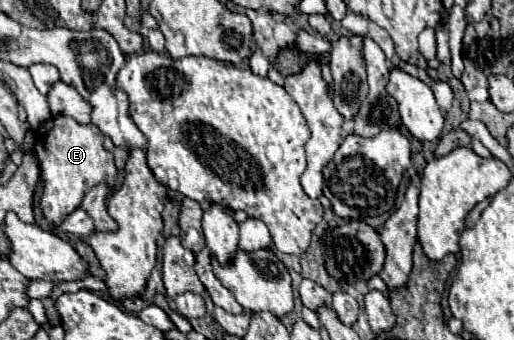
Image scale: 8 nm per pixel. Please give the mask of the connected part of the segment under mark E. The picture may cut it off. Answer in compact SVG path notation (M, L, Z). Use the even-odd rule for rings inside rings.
M68 116L50 118L36 130L34 154L40 164L40 182L42 182L40 208L46 220L60 224L70 212L74 212L80 206L82 196L100 182L114 186L118 170L114 166L112 152L104 150L102 140L104 134L94 124L82 126Z

